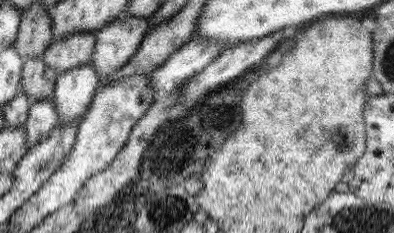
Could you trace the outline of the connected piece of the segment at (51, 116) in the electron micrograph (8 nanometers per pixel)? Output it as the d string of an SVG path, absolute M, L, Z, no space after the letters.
M40 98L32 102L29 109L28 119L23 124L26 126L26 150L34 146L38 140L46 137L54 127L58 126L58 110L54 106L54 100Z

